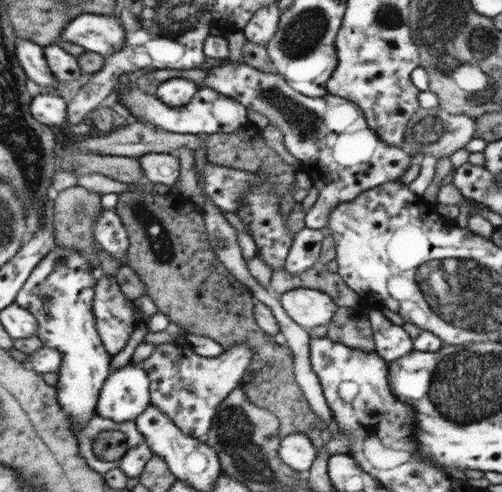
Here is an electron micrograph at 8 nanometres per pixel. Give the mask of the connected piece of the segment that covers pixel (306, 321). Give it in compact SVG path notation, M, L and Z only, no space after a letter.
M292 289L278 298L288 317L307 331L327 325L339 308L330 296L316 289Z

